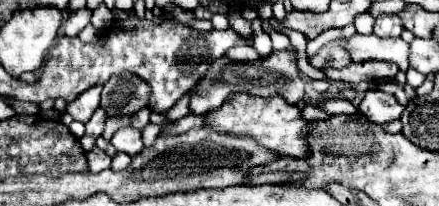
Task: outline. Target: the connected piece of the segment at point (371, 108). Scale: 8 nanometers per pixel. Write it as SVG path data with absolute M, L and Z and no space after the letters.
M368 91L364 101L360 103L358 111L366 115L374 123L388 123L394 119L400 119L404 107L396 101L394 95L388 95L384 91Z

